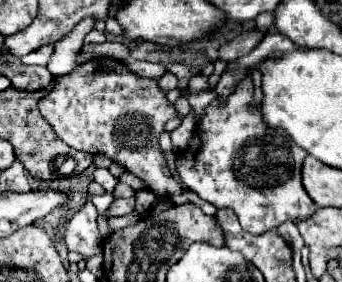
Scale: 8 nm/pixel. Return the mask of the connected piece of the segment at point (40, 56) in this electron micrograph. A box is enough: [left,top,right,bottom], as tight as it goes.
[22,44,52,66]

